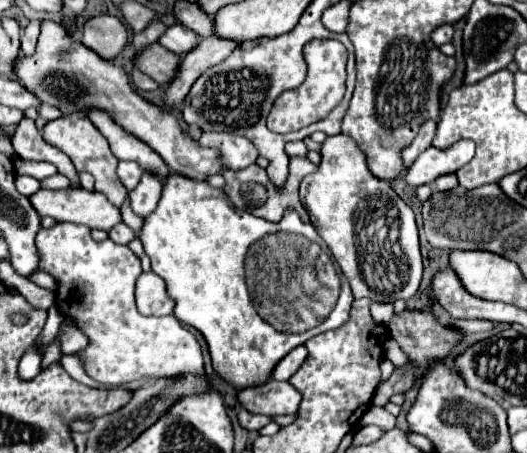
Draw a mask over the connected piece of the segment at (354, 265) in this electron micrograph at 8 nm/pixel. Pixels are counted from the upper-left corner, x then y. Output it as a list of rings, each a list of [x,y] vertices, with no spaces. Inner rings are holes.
[[[349,135],[327,136],[321,145],[319,169],[301,181],[301,201],[315,225],[317,233],[323,237],[333,257],[337,259],[343,275],[347,277],[355,299],[369,297],[379,303],[393,303],[397,299],[409,299],[417,293],[421,283],[421,253],[417,223],[411,207],[391,189],[391,183],[377,179],[365,161],[365,153],[355,145]],[[405,219],[405,225],[399,223]]]

